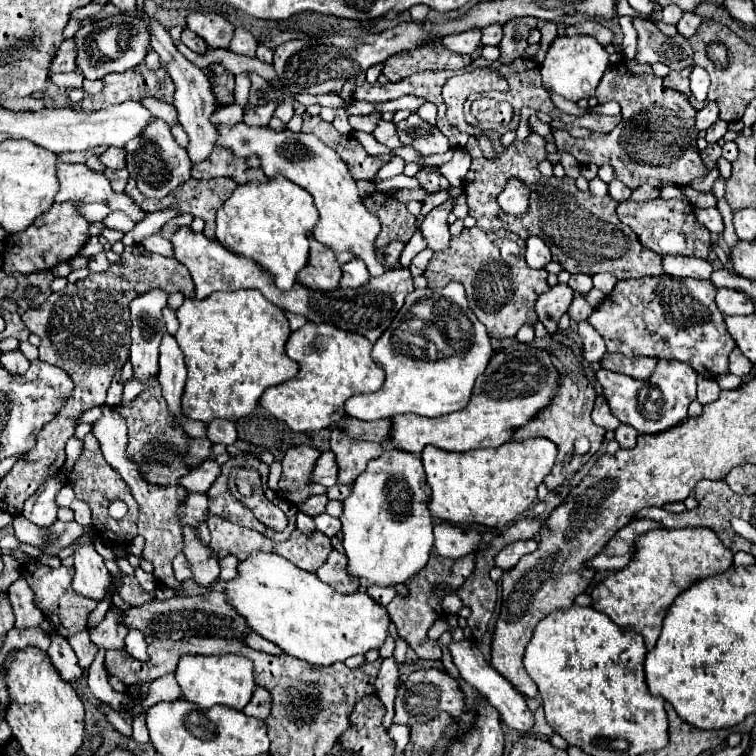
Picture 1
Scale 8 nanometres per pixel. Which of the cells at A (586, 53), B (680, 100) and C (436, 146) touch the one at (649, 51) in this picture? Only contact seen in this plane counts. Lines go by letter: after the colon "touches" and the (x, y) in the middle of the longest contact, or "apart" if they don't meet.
A: apart
B: touches (642, 63)
C: apart

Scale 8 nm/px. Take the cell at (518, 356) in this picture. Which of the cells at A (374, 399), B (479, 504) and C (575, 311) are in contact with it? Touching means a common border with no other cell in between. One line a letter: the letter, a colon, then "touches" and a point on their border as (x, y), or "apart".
A: touches (450, 412)
B: touches (461, 452)
C: apart

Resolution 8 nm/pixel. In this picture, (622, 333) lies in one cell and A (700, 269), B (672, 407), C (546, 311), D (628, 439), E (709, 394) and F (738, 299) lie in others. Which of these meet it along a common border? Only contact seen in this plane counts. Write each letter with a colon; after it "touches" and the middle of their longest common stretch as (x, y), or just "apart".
A: touches (685, 277)
B: touches (680, 362)
C: apart
D: apart
E: touches (707, 377)
F: touches (717, 305)

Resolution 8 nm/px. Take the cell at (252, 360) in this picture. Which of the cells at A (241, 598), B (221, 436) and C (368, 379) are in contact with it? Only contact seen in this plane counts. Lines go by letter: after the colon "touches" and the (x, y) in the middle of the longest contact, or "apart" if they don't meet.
A: apart
B: touches (220, 418)
C: touches (286, 380)

